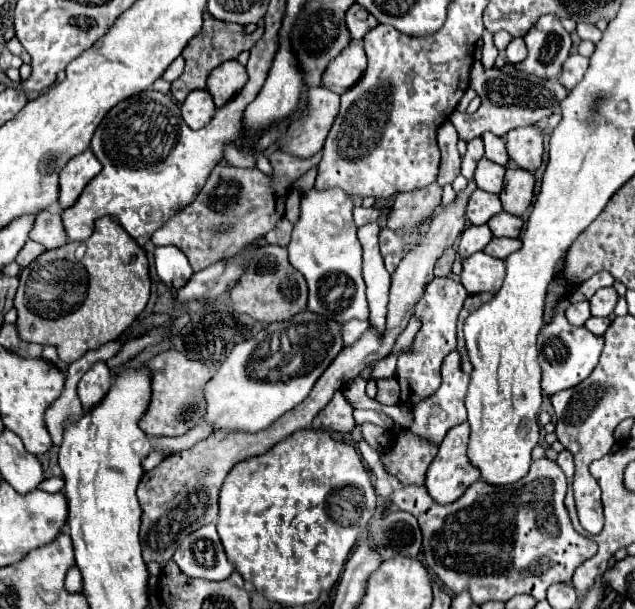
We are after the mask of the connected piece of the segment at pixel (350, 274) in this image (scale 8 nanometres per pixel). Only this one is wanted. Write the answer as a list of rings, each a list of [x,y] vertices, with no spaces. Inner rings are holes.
[[[312,188],[304,192],[302,206],[300,206],[300,220],[294,226],[290,244],[286,246],[290,254],[290,264],[298,272],[302,272],[308,282],[308,288],[310,288],[308,310],[310,312],[332,318],[330,312],[338,308],[338,302],[344,296],[346,288],[352,288],[350,284],[354,284],[354,294],[348,300],[348,306],[342,308],[340,312],[334,312],[334,320],[340,324],[346,324],[350,320],[368,320],[368,302],[364,294],[366,286],[362,280],[362,246],[356,236],[352,208],[354,208],[352,198],[342,190],[320,192]],[[346,278],[350,278],[352,282],[348,282]]]

